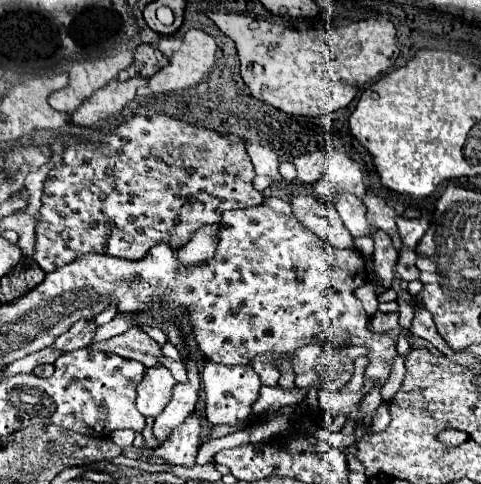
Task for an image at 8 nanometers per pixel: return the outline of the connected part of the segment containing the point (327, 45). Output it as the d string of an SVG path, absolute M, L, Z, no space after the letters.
M204 14L234 40L240 58L240 74L252 96L286 114L326 116L346 108L358 90L380 72L392 68L400 54L394 24L388 20L370 18L336 30L296 32L244 14Z

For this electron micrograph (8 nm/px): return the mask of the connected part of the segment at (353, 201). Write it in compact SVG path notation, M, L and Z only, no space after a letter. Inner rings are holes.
M336 194L334 206L344 222L344 226L350 230L352 236L366 236L370 234L370 226L366 220L366 210L360 198L352 194Z

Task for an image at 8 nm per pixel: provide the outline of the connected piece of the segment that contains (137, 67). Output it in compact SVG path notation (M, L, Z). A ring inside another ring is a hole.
M140 44L134 52L134 62L132 66L126 70L126 72L132 72L132 74L126 74L128 78L132 76L142 76L142 78L148 78L152 76L156 70L160 70L164 64L168 64L168 58L152 44Z

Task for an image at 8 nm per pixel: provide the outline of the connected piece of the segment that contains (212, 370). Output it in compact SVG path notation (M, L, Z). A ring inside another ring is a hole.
M206 362L202 372L202 384L206 390L206 420L212 426L218 424L246 424L252 416L252 404L258 400L260 392L260 378L254 370L246 366L222 366L216 362Z

